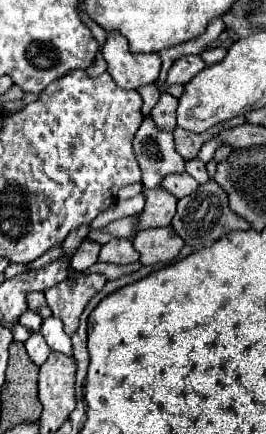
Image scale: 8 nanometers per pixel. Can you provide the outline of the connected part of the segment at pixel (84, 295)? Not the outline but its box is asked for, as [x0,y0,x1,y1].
[45,274,107,336]

